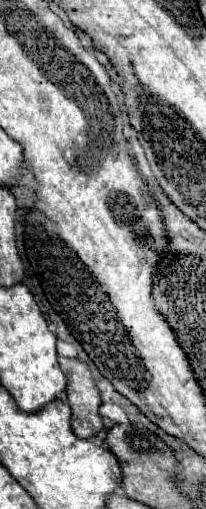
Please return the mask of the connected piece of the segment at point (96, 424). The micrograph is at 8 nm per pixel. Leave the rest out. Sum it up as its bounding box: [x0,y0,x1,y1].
[59,358,103,438]

